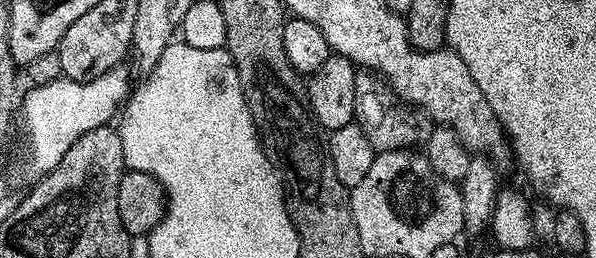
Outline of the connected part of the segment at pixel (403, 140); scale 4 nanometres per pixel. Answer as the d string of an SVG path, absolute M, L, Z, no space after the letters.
M369 70L356 71L354 119L364 130L364 134L368 134L368 142L372 142L375 153L391 152L401 148L421 149L428 142L435 127L422 109L400 99L377 72Z

